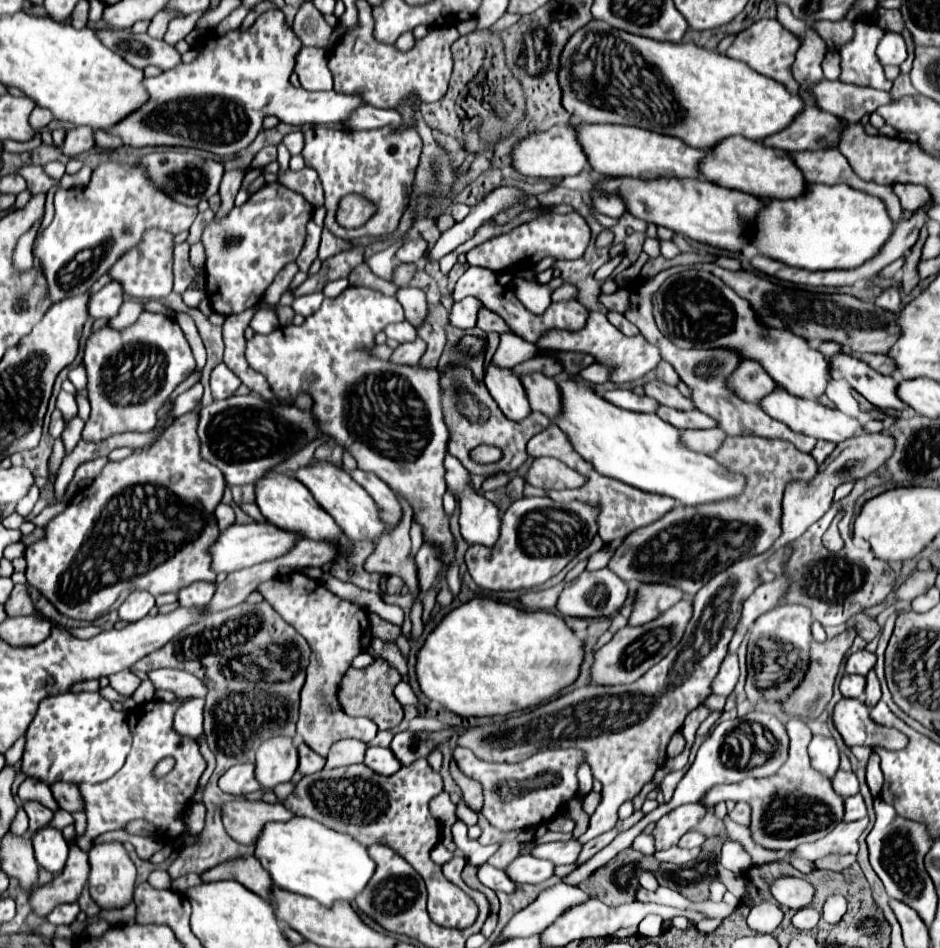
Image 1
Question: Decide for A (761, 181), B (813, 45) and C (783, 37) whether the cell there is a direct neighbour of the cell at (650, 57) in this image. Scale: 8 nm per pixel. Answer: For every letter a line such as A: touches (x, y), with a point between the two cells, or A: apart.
A: touches (735, 136)
B: touches (802, 98)
C: touches (762, 74)

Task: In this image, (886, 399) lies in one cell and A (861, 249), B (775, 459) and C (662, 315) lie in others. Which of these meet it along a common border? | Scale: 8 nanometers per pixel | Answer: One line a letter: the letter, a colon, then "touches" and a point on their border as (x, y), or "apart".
A: apart
B: apart
C: touches (830, 368)

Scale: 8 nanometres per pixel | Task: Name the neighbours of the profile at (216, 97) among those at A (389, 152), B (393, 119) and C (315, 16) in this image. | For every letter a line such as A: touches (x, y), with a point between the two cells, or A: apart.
A: touches (321, 124)
B: touches (353, 114)
C: touches (296, 36)

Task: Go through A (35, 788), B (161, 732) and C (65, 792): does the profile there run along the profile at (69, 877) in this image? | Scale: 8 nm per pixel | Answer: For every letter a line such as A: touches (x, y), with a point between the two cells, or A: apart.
A: apart
B: touches (79, 848)
C: apart

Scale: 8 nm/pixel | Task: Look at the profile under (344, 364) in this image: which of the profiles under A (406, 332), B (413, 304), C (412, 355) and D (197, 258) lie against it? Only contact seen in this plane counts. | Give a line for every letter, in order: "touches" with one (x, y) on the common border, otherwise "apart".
A: touches (393, 323)
B: touches (400, 305)
C: touches (402, 365)
D: apart

